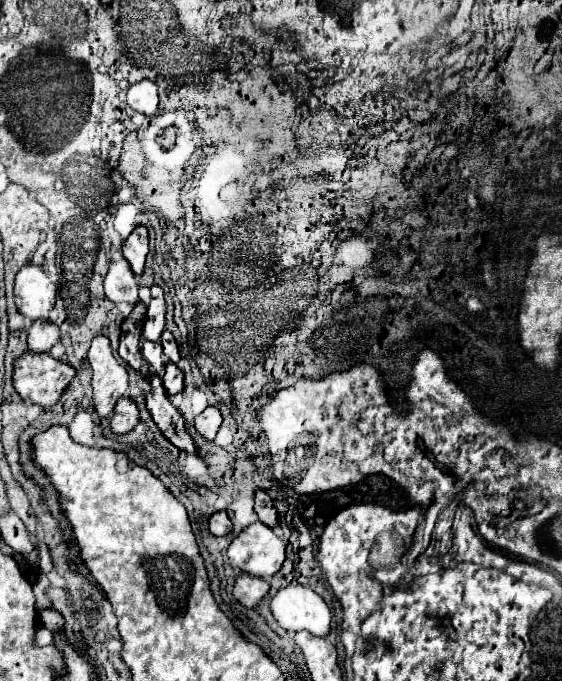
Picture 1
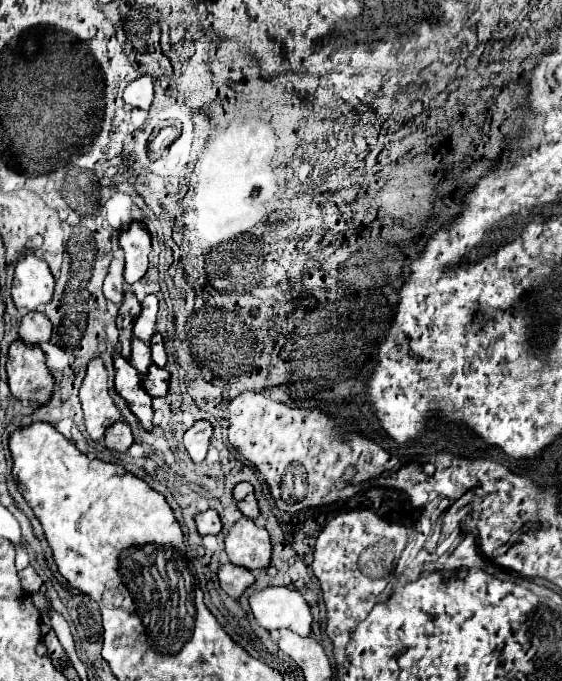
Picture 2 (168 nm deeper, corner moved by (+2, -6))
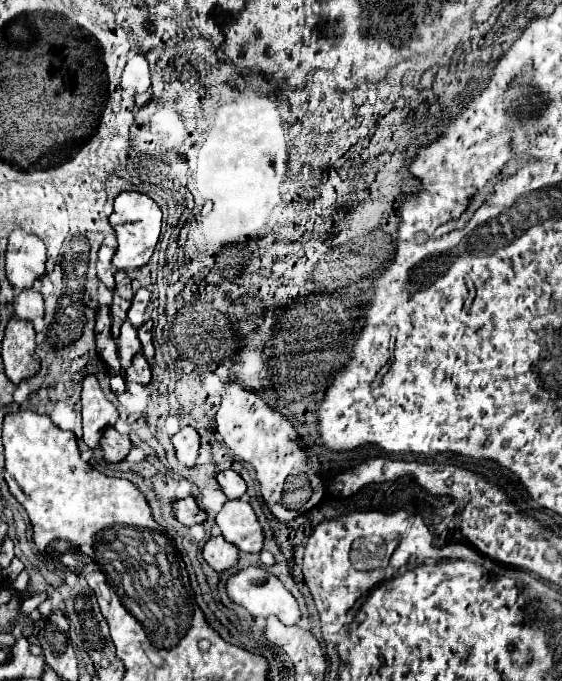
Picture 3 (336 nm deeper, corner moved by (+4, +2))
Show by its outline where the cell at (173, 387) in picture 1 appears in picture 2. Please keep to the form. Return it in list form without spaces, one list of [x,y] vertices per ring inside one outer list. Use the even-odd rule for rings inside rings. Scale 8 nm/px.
[[[151,365],[149,373],[141,379],[141,385],[145,385],[145,391],[151,397],[163,397],[169,391],[169,373],[157,365]]]

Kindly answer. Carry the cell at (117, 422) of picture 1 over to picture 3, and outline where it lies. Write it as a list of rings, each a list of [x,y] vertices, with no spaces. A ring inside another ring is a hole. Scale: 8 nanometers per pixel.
[[[109,427],[107,433],[103,433],[101,437],[101,447],[105,451],[105,459],[111,463],[123,461],[131,449],[131,441],[129,435],[121,435],[115,427]]]

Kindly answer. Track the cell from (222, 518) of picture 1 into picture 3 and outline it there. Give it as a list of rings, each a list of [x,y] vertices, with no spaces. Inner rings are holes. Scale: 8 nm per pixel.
[[[185,497],[185,499],[181,499],[181,501],[175,503],[175,517],[183,525],[191,527],[195,523],[203,523],[207,519],[207,513],[197,505],[195,497]]]

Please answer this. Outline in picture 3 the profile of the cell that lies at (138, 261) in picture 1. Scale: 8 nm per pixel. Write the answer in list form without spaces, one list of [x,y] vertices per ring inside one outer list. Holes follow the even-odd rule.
[[[133,191],[121,193],[115,199],[115,207],[113,207],[113,213],[109,217],[109,223],[115,229],[117,243],[119,243],[117,253],[113,257],[113,265],[117,269],[143,267],[151,259],[153,249],[155,249],[157,239],[159,239],[159,233],[161,233],[161,209],[159,209],[159,205],[151,197],[141,195],[141,193],[133,193]]]

